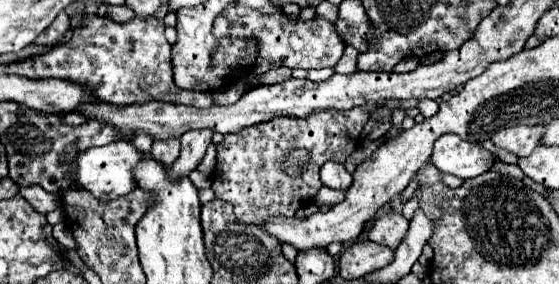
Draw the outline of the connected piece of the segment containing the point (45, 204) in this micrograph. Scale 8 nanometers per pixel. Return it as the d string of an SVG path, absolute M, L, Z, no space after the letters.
M19 187L19 195L25 197L31 203L31 207L39 213L49 213L59 207L59 197L47 193L43 187Z

